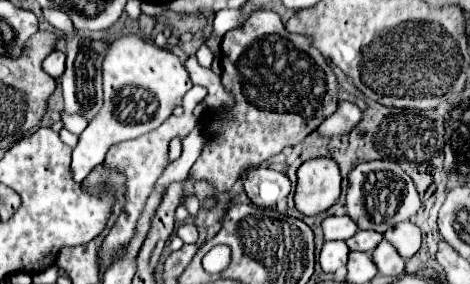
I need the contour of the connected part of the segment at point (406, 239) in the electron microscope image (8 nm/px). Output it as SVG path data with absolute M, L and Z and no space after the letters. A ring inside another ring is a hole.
M400 222L398 226L384 232L384 238L402 254L402 258L412 258L420 248L420 228L410 222Z

